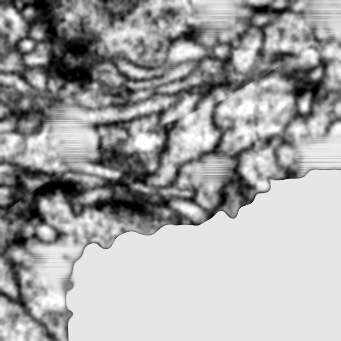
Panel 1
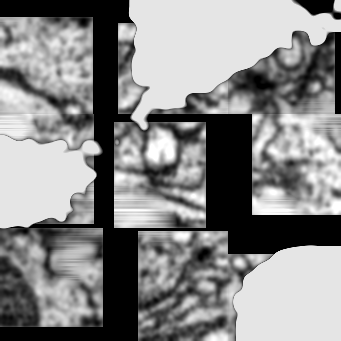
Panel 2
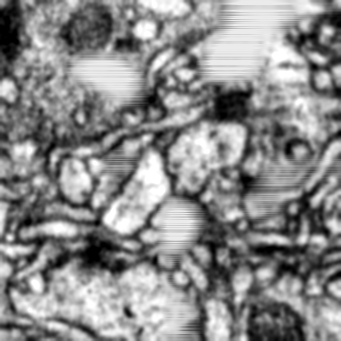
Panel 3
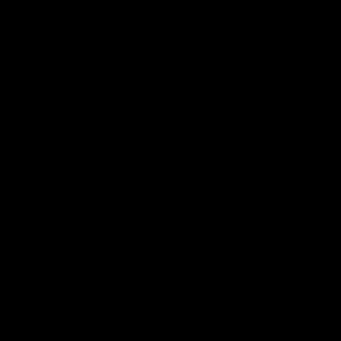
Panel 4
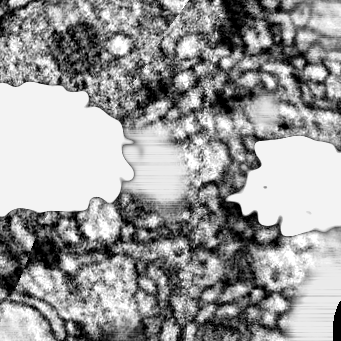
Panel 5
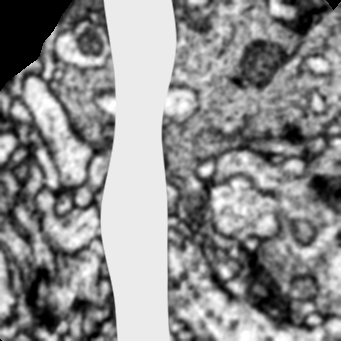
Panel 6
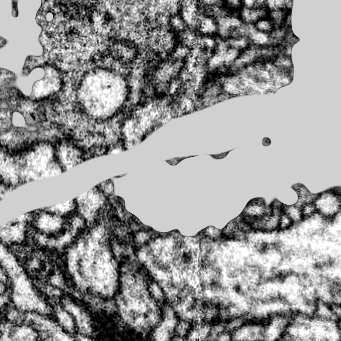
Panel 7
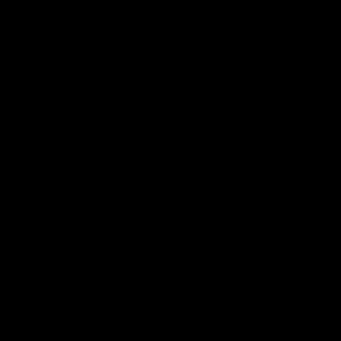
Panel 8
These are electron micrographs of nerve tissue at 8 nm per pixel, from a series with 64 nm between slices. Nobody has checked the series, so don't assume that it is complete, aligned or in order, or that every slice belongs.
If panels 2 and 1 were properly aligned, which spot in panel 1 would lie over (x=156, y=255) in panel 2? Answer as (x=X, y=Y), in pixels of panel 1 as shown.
(x=148, y=32)

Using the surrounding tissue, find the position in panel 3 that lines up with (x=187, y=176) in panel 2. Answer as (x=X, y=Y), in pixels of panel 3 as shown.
(x=103, y=199)

